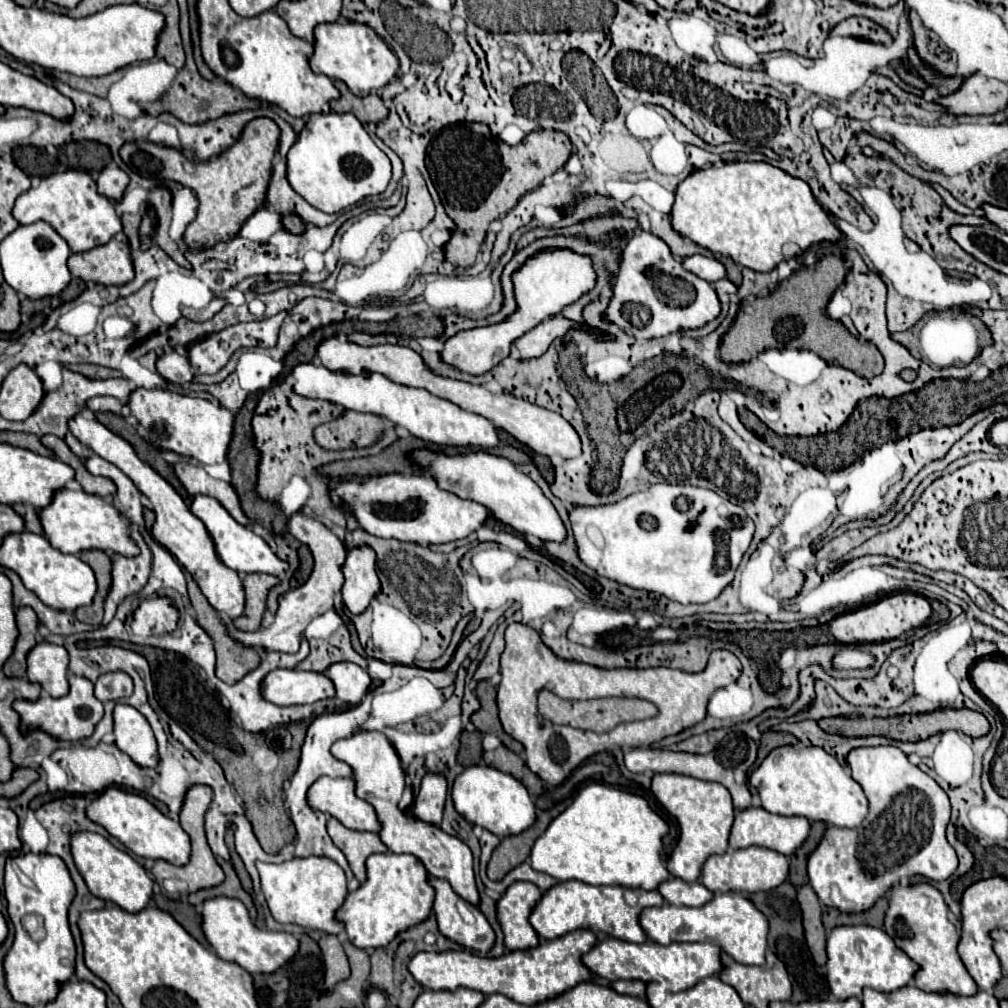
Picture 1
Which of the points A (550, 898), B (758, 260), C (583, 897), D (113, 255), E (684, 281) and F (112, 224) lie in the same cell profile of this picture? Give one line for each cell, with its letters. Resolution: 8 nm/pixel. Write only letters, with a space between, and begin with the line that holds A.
A C
B
D
E
F

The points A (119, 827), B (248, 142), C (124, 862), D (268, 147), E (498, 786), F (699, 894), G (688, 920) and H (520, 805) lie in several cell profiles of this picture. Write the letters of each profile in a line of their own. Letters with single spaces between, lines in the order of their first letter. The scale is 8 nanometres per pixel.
A
B D
C
E H
F
G

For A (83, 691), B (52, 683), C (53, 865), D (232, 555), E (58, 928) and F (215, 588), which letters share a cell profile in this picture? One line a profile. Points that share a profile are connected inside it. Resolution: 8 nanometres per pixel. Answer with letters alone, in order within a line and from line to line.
A
B
C E
D
F

